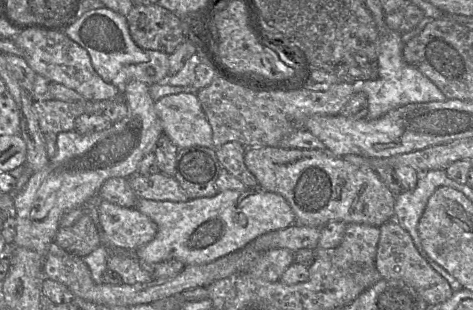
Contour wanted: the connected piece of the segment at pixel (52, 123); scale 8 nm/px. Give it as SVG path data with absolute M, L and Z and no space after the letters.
M122 92L113 98L100 101L67 102L56 99L34 101L33 109L37 115L47 157L50 159L56 153L57 135L75 129L77 117L82 114L103 114L110 104L118 102L125 102Z

